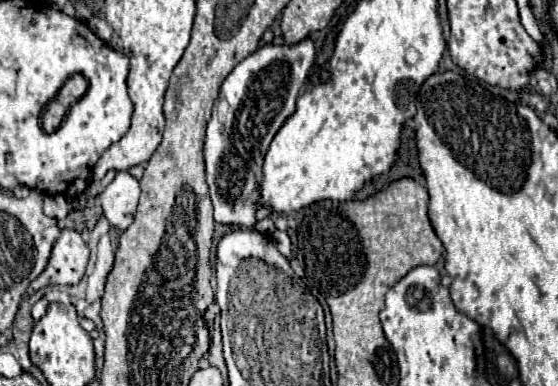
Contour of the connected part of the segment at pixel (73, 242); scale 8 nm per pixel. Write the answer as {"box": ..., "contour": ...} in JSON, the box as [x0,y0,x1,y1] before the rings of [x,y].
{"box":[29,228,89,292],"contour":[[[71,228],[61,230],[59,238],[53,244],[47,268],[31,282],[29,290],[35,292],[49,284],[55,286],[79,284],[81,278],[85,276],[87,260],[89,260],[89,248],[83,242],[81,234]]]}

